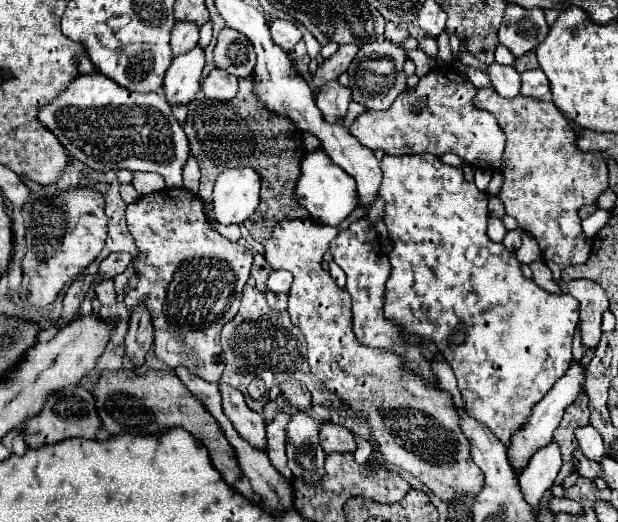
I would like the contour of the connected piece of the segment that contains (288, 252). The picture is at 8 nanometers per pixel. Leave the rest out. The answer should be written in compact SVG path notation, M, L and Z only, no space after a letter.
M285 219L263 243L269 265L287 269L295 277L287 311L307 339L311 373L369 425L377 451L365 461L365 467L383 465L395 473L411 473L445 503L461 497L473 499L483 489L483 475L471 457L469 439L459 427L459 411L451 393L427 385L421 375L405 367L397 353L357 343L351 329L349 293L339 289L331 275L321 269L323 253L337 233L335 227L311 219Z

